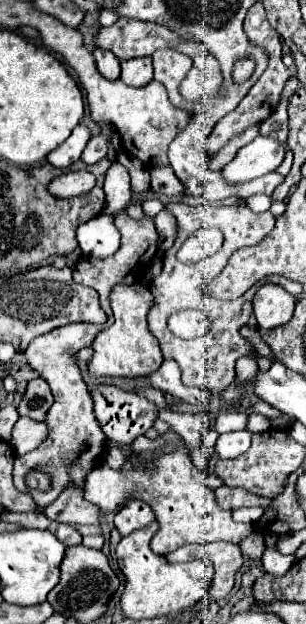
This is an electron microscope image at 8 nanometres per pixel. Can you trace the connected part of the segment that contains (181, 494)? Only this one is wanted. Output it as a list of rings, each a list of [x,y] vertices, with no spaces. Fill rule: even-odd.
[[[186,445],[168,455],[160,455],[158,459],[154,459],[152,469],[140,469],[140,471],[126,473],[126,471],[114,471],[108,465],[100,465],[88,475],[84,497],[90,503],[98,505],[104,515],[114,513],[118,505],[122,505],[130,497],[146,501],[152,507],[156,519],[160,521],[160,529],[150,542],[150,549],[156,555],[168,555],[174,549],[190,545],[190,543],[210,543],[210,541],[240,543],[244,537],[252,533],[252,525],[234,523],[232,513],[216,505],[214,491],[194,481],[188,447],[192,445]]]

